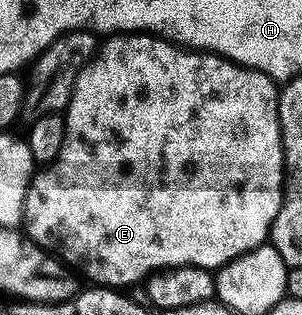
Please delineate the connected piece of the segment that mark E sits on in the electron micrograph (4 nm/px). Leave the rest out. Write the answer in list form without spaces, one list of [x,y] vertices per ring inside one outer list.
[[[151,33],[106,36],[92,59],[81,68],[73,84],[69,105],[63,111],[65,138],[57,160],[42,168],[41,174],[38,172],[24,190],[24,232],[40,249],[56,251],[66,266],[72,267],[82,278],[90,277],[93,280],[90,282],[97,287],[125,287],[121,285],[133,285],[136,281],[138,284],[144,282],[150,273],[174,265],[198,265],[216,271],[239,255],[257,249],[266,244],[283,192],[281,128],[277,118],[278,92],[278,86],[267,74],[236,65],[234,61],[215,53],[190,51]]]

